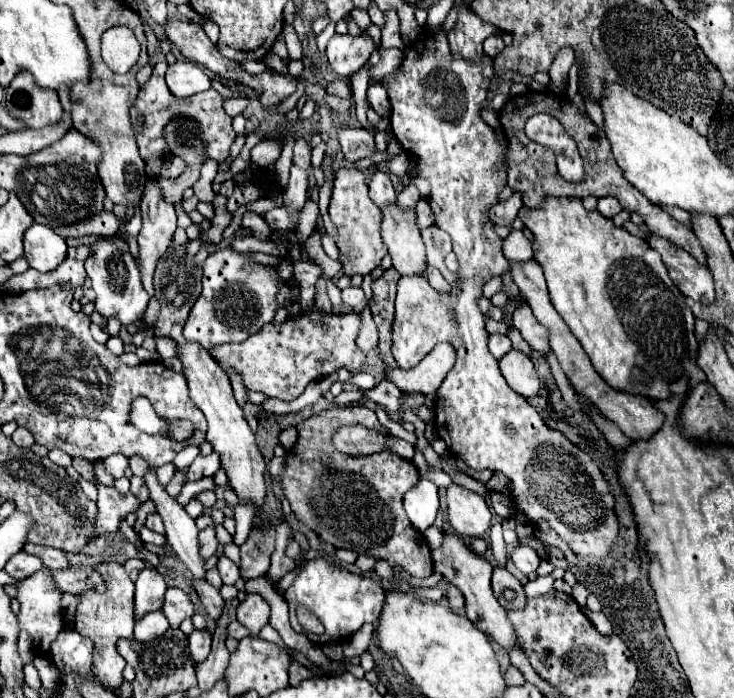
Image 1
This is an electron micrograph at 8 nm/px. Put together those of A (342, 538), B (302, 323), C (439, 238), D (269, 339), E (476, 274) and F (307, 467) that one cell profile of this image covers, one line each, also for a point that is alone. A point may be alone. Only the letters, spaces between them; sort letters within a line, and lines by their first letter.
A F
B D
C
E

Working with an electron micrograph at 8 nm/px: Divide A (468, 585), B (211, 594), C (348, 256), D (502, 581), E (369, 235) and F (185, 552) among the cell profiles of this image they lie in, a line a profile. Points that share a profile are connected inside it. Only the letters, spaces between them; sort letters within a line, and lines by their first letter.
A
B
C E
D
F

